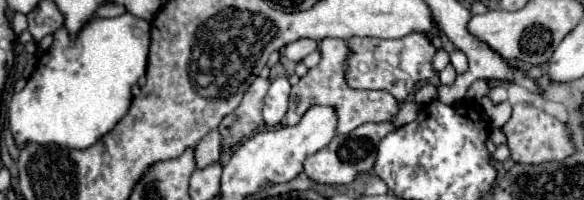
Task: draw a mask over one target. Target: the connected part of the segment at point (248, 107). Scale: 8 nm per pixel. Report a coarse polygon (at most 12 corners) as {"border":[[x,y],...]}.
{"border":[[256,78],[218,130],[224,148],[262,124],[268,78]]}

